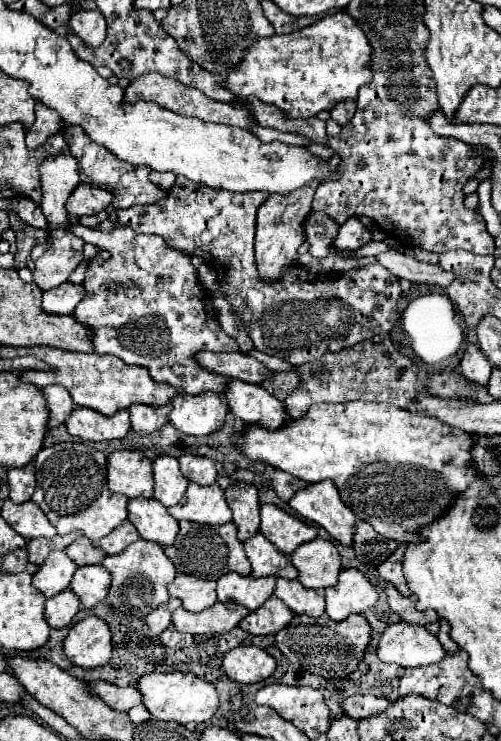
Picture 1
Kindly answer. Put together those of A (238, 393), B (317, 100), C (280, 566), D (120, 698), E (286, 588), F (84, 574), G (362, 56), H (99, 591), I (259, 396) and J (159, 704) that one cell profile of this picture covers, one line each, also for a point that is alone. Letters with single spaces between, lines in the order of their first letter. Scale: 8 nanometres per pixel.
A I
B G
C
D
E
F H
J

